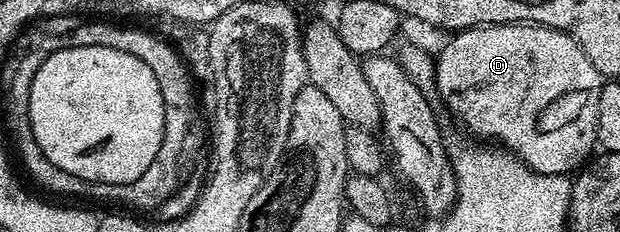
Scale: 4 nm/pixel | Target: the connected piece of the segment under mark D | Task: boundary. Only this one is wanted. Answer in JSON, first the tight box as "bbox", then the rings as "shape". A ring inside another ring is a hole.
{"bbox":[434,25,602,175],"shape":[[[483,25],[477,29],[459,30],[453,37],[456,38],[441,51],[440,58],[438,56],[435,58],[436,83],[434,89],[437,94],[440,92],[440,97],[448,104],[449,111],[456,113],[457,119],[473,133],[473,135],[471,134],[473,138],[499,143],[509,153],[515,153],[535,173],[545,173],[546,175],[571,174],[573,171],[579,170],[593,156],[592,148],[595,150],[598,145],[596,120],[598,119],[598,95],[602,78],[594,67],[594,63],[590,63],[590,59],[586,59],[582,47],[573,37],[569,37],[566,33],[559,33],[557,29],[548,29],[545,25]]]}

